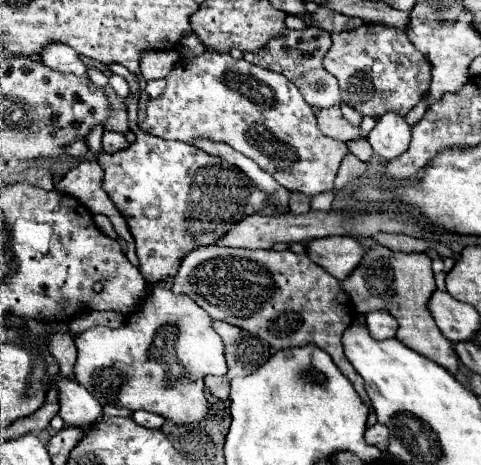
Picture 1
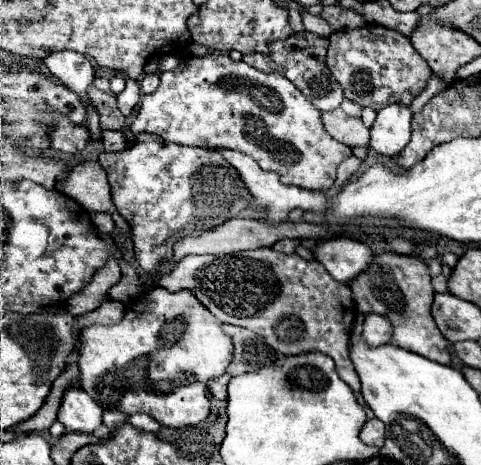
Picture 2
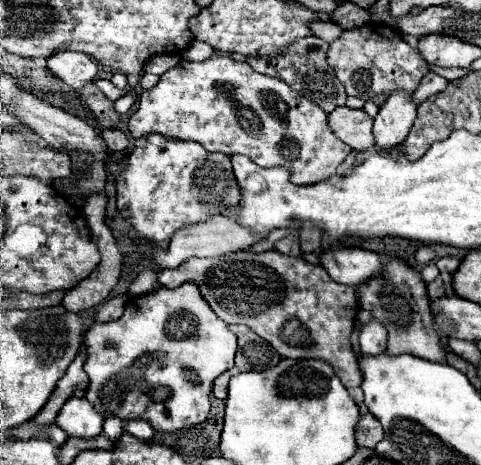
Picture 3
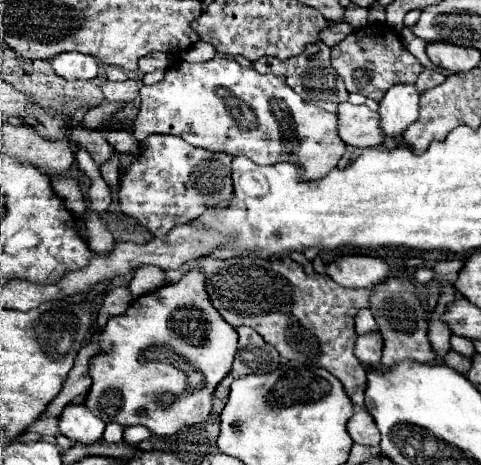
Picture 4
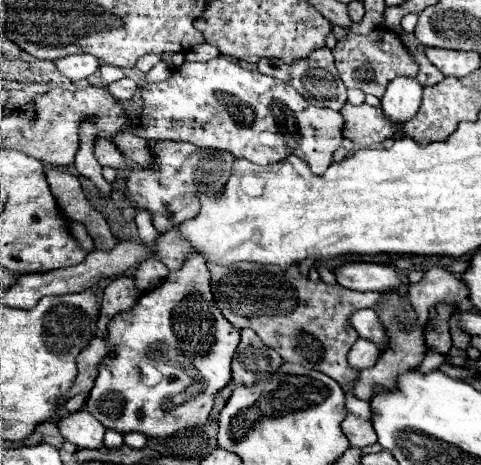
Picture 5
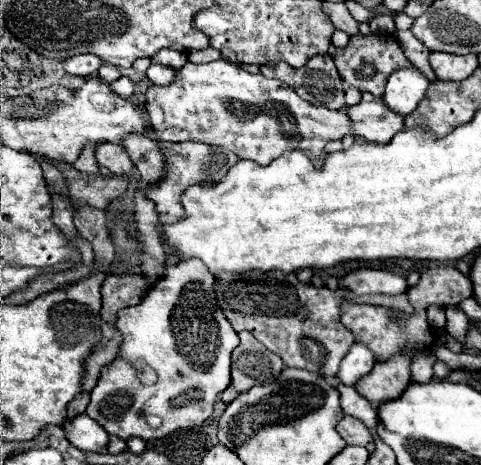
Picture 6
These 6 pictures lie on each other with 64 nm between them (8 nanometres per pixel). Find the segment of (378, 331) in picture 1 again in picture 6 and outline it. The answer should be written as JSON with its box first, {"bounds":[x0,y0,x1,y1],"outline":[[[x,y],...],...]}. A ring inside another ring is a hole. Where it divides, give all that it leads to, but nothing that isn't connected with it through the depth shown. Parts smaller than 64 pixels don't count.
{"bounds":[336,344,374,386],"outline":[[[352,344],[350,352],[340,362],[336,382],[344,386],[354,386],[362,376],[366,376],[374,368],[374,364],[374,354],[364,344]]]}

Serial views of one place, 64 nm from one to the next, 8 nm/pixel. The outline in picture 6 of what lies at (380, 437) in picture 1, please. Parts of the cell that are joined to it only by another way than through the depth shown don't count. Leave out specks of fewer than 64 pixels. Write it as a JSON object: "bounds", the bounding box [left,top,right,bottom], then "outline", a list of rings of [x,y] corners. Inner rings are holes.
{"bounds":[336,416,372,446],"outline":[[[344,416],[338,426],[336,426],[338,434],[342,436],[342,440],[346,444],[354,444],[354,446],[366,446],[368,442],[372,442],[372,434],[368,432],[368,428],[364,426],[362,420],[354,418],[354,416]]]}

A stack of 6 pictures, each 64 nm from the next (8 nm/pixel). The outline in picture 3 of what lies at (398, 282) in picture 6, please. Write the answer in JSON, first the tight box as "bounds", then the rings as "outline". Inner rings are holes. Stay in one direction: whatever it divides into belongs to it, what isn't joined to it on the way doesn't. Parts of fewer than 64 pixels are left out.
{"bounds":[322,246,382,288],"outline":[[[332,246],[322,254],[322,266],[338,284],[358,288],[382,270],[378,254],[360,248]]]}

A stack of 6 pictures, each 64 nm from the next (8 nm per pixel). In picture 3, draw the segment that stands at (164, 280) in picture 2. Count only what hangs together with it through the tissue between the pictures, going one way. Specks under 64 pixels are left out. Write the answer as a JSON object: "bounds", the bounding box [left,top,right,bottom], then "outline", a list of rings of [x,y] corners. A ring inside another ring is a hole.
{"bounds":[158,250,362,388],"outline":[[[268,250],[262,254],[252,252],[232,252],[218,258],[192,258],[180,264],[176,270],[160,270],[158,280],[166,288],[176,288],[186,280],[194,280],[200,286],[202,296],[208,300],[210,308],[226,322],[226,324],[244,324],[252,328],[258,336],[272,344],[272,348],[292,360],[322,360],[334,368],[334,374],[342,380],[344,388],[358,388],[362,386],[362,372],[358,366],[356,352],[352,348],[352,330],[356,322],[356,312],[360,306],[360,296],[356,288],[348,288],[336,284],[322,266],[308,264],[300,258],[292,258],[280,254],[276,250]]]}

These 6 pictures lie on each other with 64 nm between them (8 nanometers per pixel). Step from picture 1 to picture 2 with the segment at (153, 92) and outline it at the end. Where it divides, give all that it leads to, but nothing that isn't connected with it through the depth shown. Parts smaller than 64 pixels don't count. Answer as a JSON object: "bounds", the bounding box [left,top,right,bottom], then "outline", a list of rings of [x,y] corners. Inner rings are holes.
{"bounds":[141,74,160,94],"outline":[[[148,74],[141,80],[141,90],[145,94],[151,94],[156,91],[160,84],[160,78],[157,74]]]}

